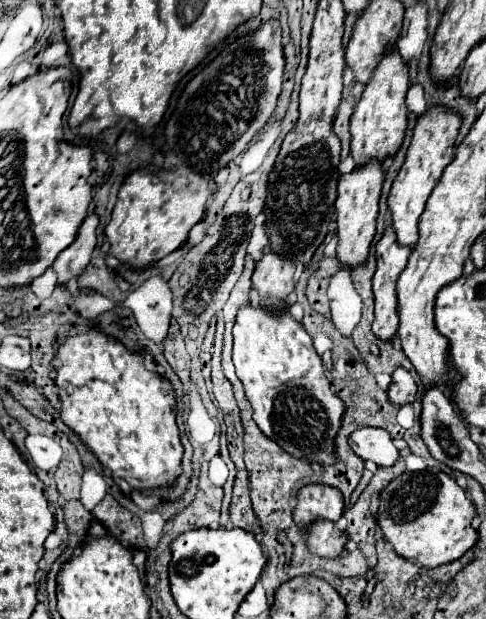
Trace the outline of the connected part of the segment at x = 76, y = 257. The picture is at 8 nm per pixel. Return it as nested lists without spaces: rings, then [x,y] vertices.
[[[89,214],[85,218],[85,222],[81,224],[75,242],[69,248],[65,248],[65,252],[61,252],[61,256],[57,256],[53,270],[57,272],[59,286],[67,286],[71,278],[79,278],[85,272],[85,268],[91,260],[95,242],[97,242],[97,238],[95,238],[97,224],[99,224],[99,218],[95,214]]]

